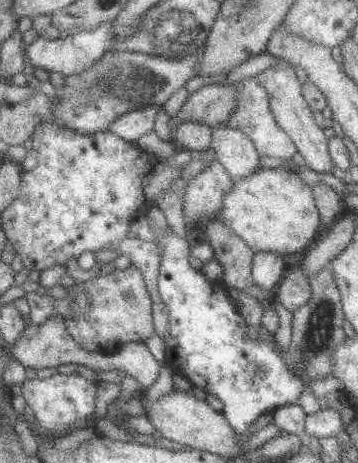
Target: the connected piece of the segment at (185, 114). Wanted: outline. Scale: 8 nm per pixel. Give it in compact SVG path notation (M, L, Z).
M212 84L200 87L197 91L189 94L175 118L171 122L168 121L170 136L181 122L204 123L210 128L222 121L227 123L236 107L236 98L235 84Z

